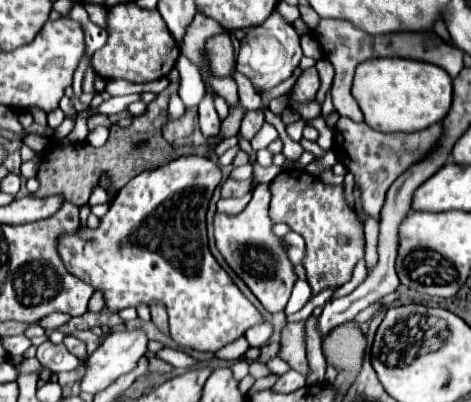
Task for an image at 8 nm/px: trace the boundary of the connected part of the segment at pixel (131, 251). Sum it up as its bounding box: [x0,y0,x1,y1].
[57,155,265,353]

